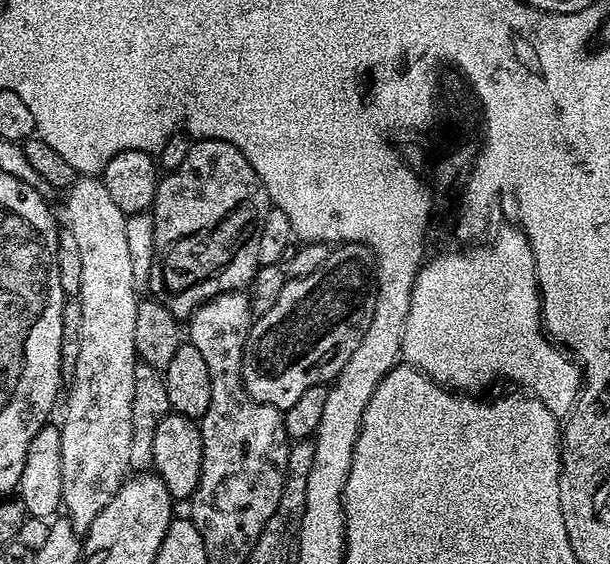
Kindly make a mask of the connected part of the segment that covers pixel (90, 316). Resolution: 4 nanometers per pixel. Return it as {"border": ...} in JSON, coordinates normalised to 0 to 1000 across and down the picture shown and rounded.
{"border":[[[134,310],[123,319],[116,335],[107,337],[105,349],[108,392],[115,397],[110,399],[111,410],[125,417],[125,433],[131,438],[131,516],[126,528],[134,535],[136,580],[131,589],[131,629],[126,631],[121,672],[113,684],[115,706],[108,711],[108,741],[98,746],[102,894],[121,936],[139,941],[148,936],[151,920],[157,920],[157,913],[177,899],[177,885],[197,871],[215,830],[218,660],[230,652],[223,626],[223,551],[230,521],[216,495],[216,465],[210,452],[205,417],[208,379],[190,367],[184,346],[177,346],[177,332],[170,332],[159,312]]]}

